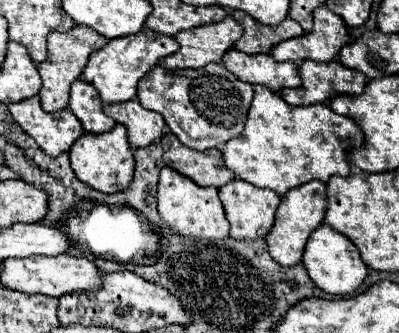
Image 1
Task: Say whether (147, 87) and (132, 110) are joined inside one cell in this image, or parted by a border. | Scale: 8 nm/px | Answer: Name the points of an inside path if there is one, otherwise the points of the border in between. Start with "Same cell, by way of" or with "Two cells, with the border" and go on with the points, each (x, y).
Two cells, with the border (137, 99), (140, 101), (140, 104), (144, 106), (144, 108), (161, 114), (164, 117), (164, 120), (166, 121), (166, 125)

